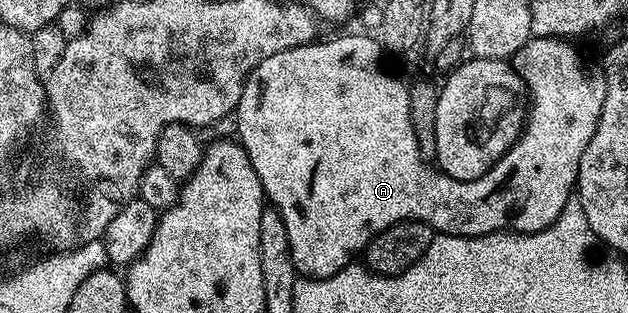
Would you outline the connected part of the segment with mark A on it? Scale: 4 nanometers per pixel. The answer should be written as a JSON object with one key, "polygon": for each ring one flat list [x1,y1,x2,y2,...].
{"polygon":[[340,35,337,39,328,39,325,43,313,41,286,49,282,53,274,53,274,57,266,57,262,65,248,76,244,83,244,92,240,103,236,106,238,142,247,151,250,165,254,165,254,173,258,173,258,181,262,185,267,202,275,207,286,225,286,237,290,241,290,253,294,257,294,265,301,276,310,279,328,279,348,266,363,252,377,231,386,229,395,223,407,219,417,219,441,235,461,235,462,237,482,237,493,235,496,231,515,231,521,235,529,235,535,231,546,229,562,213,562,209,573,198,576,191,576,178,582,161,582,153,586,153,586,145,590,145,590,137,594,137,594,129,598,129,598,117,602,113,602,101,606,101,606,81,604,72,596,67,575,47,575,42,563,39,529,39,514,57,514,70,524,83,526,92,526,118,524,129,519,139,508,148,495,165,482,177,474,181,462,181,449,175,438,173,437,168,418,149,418,137,414,137,414,125,410,125,410,101,408,87,400,84,390,72,384,71,380,64,382,47,375,38,368,35]]}

